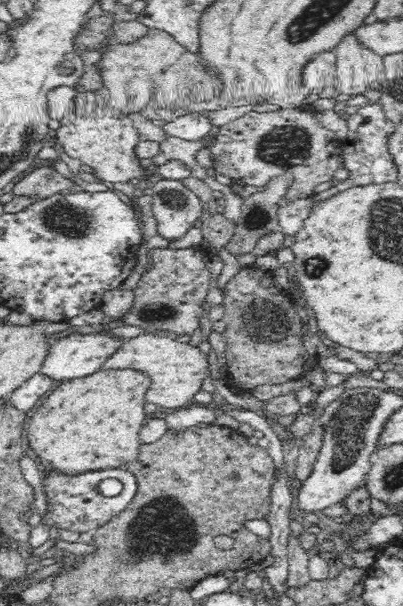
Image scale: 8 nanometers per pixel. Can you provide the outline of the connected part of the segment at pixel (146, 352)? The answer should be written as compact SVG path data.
M161 333L141 334L127 341L121 351L113 355L107 361L103 369L139 368L153 376L153 387L147 393L147 399L151 403L163 409L187 408L193 405L195 395L203 389L207 377L209 377L209 359L207 353L197 346L182 343L172 336L163 336Z

